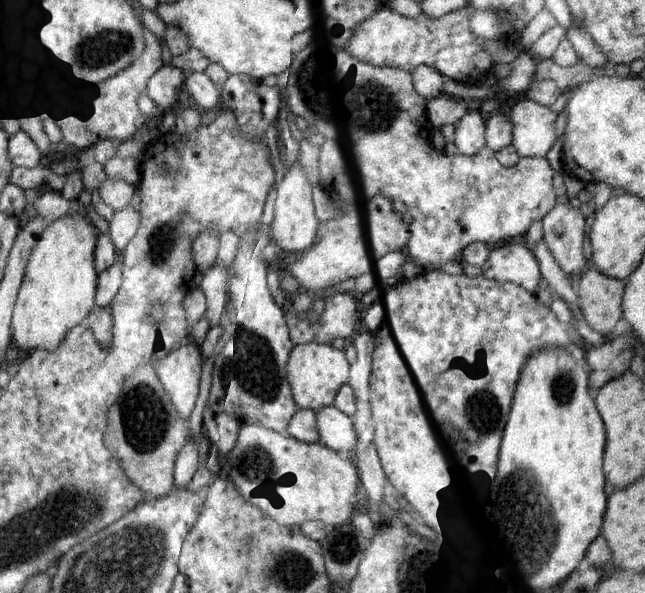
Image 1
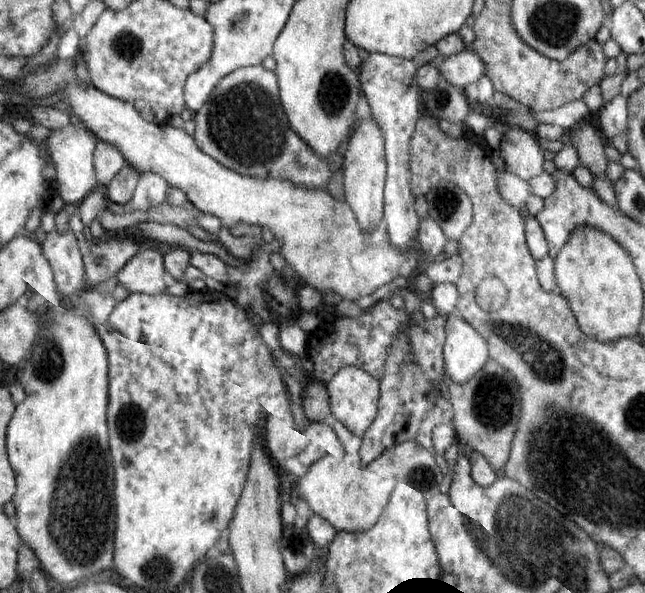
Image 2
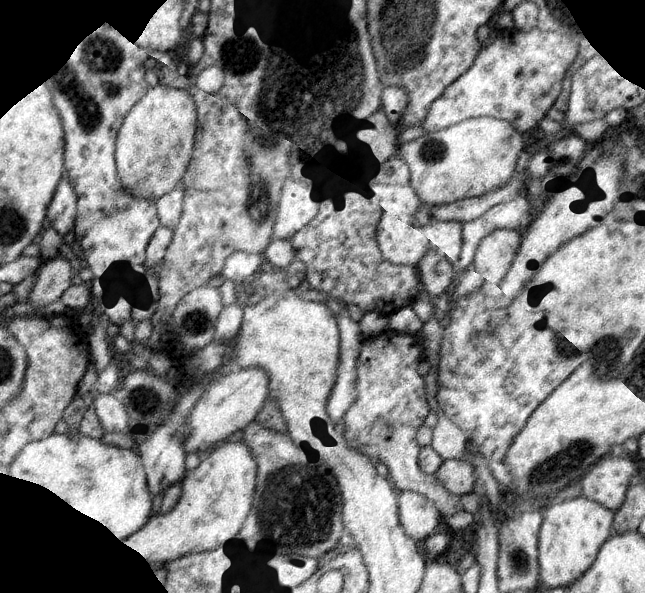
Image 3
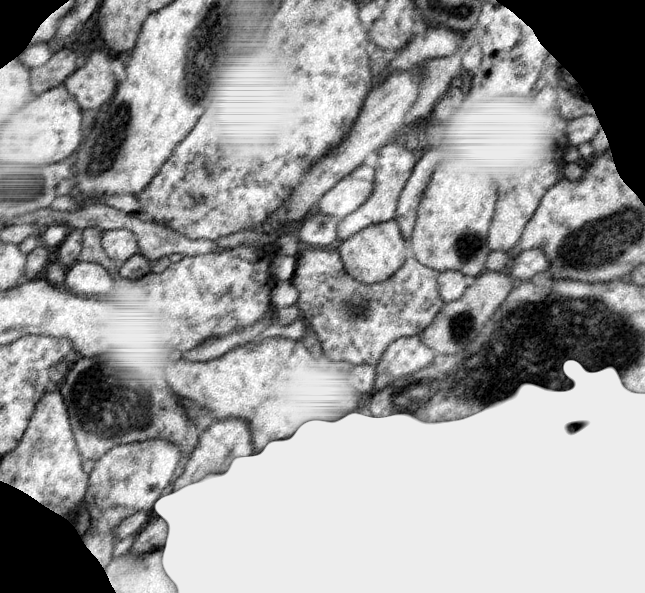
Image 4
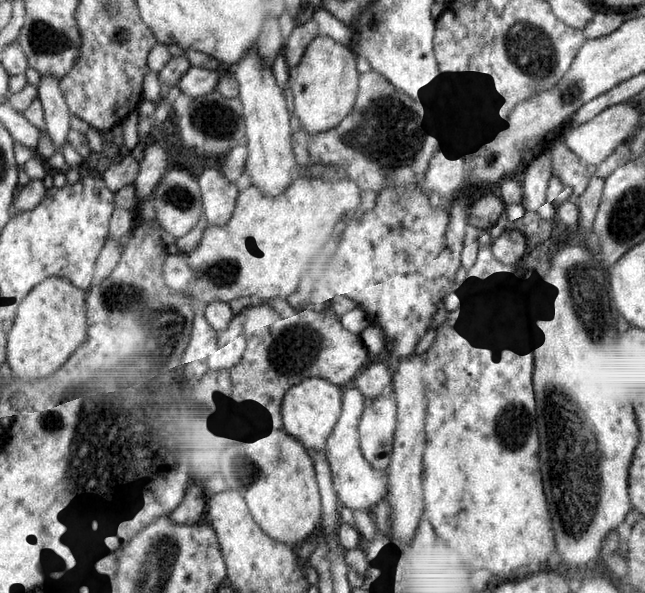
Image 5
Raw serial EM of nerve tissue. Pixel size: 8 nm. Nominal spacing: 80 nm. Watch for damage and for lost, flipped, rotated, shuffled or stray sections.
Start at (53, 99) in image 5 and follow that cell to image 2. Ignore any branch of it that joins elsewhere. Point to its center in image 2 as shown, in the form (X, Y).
(586, 139)

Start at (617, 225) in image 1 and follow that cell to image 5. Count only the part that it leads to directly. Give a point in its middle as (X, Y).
(642, 283)

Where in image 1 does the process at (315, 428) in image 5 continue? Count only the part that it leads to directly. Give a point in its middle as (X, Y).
(317, 371)

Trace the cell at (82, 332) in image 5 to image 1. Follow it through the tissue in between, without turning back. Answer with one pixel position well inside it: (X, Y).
(59, 292)

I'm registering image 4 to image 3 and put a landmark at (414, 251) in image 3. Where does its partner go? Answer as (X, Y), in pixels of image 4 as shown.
(349, 249)

